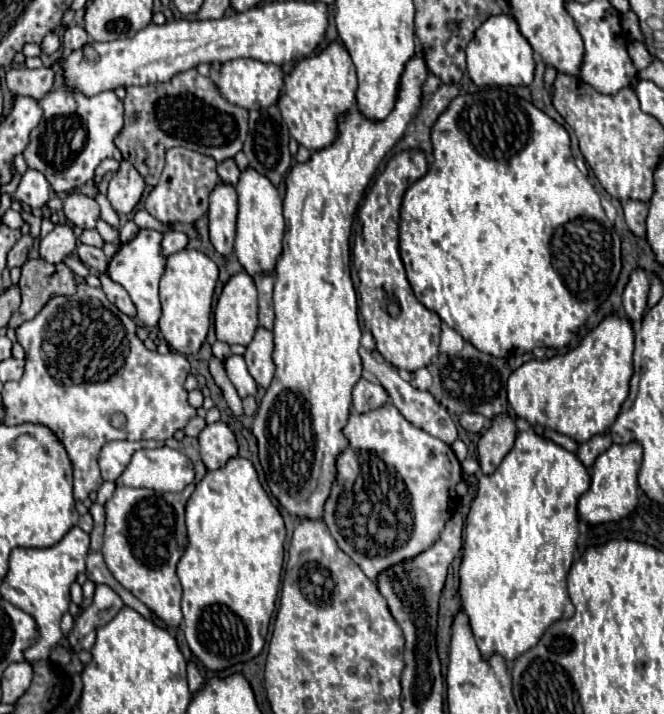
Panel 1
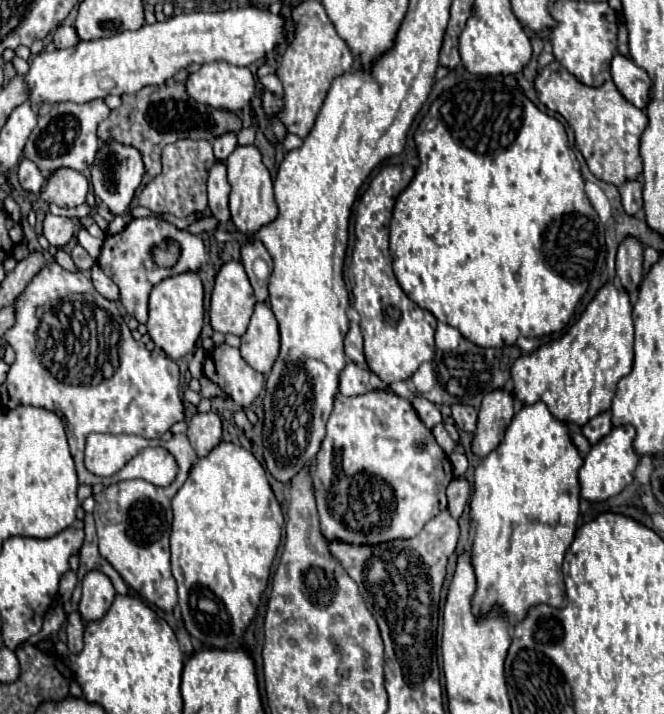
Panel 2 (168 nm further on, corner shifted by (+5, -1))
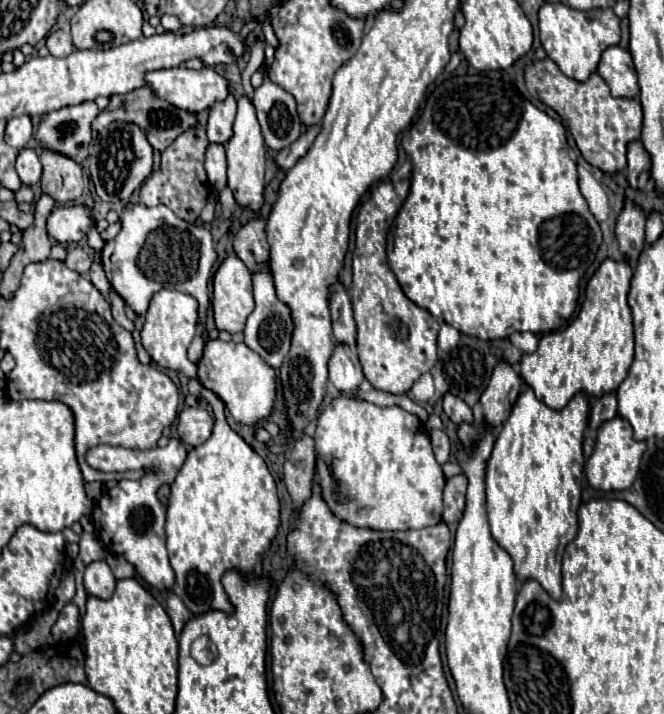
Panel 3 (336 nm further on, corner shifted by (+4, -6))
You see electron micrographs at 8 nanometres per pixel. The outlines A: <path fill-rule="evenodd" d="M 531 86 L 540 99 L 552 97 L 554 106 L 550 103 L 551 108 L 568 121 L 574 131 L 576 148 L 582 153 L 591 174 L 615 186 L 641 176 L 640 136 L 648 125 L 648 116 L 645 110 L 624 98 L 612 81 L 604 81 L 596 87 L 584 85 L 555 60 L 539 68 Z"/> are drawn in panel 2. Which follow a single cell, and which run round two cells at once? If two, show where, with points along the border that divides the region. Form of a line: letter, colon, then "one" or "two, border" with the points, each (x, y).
A: one

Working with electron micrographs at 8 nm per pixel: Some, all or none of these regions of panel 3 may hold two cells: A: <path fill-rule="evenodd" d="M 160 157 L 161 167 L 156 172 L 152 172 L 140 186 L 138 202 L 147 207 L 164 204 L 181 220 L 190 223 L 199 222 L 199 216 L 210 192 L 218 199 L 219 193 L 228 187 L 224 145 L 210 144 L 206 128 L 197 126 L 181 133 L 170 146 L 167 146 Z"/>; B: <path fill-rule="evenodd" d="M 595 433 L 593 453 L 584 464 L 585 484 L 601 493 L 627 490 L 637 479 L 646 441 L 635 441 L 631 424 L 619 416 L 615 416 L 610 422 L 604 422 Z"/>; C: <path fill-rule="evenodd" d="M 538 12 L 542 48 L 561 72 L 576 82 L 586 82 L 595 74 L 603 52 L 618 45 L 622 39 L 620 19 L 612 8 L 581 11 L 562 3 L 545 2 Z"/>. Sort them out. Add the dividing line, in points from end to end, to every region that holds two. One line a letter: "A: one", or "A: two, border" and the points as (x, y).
A: two, border (209, 143), (204, 153), (203, 165), (210, 191)
B: one
C: one

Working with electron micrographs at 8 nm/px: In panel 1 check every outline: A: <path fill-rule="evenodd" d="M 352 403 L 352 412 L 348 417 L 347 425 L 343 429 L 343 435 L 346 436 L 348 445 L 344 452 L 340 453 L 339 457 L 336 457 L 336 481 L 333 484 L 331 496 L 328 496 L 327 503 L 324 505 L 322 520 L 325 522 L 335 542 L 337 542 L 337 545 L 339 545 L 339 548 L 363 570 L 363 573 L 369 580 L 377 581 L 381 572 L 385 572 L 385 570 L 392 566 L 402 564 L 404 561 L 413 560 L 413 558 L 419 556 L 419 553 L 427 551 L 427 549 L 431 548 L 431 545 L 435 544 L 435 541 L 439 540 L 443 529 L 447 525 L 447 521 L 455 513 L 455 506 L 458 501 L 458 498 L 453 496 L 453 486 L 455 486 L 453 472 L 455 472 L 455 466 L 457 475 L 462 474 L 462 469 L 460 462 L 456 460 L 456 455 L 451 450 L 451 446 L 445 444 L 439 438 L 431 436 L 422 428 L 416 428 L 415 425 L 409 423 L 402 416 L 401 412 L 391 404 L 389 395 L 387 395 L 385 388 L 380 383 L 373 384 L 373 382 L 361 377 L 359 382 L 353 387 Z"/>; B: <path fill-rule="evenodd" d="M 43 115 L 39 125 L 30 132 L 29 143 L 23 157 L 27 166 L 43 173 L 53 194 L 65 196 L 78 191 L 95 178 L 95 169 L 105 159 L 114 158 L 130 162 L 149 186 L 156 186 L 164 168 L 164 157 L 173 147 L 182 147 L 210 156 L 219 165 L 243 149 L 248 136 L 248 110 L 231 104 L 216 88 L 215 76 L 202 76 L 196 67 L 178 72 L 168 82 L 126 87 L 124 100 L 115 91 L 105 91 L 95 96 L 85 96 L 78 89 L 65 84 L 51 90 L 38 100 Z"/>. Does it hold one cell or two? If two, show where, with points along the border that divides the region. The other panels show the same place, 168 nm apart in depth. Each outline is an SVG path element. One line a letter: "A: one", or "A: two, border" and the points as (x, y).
A: two, border (389, 402), (387, 401), (371, 411), (352, 411)
B: two, border (124, 100), (123, 126), (114, 138), (115, 146), (122, 158)

